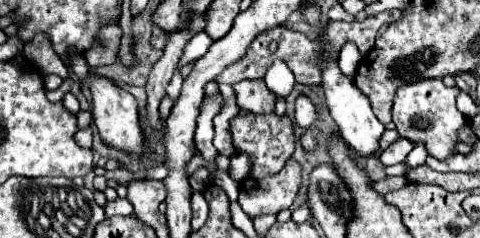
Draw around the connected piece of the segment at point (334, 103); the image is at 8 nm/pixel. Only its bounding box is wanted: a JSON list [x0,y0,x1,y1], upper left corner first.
[321,55,385,157]

